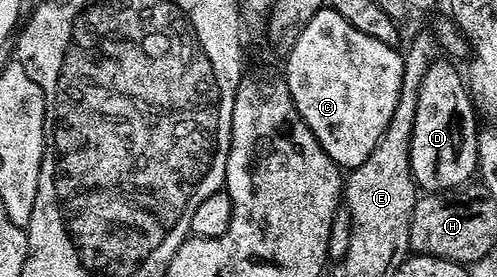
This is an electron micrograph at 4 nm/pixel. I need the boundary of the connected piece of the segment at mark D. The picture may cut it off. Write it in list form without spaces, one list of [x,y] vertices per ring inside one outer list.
[[[439,59],[426,71],[418,91],[418,108],[415,109],[414,129],[411,135],[411,171],[417,186],[428,193],[455,190],[465,186],[477,172],[477,133],[478,115],[472,102],[471,92],[467,88],[463,74],[458,73],[451,60]]]

